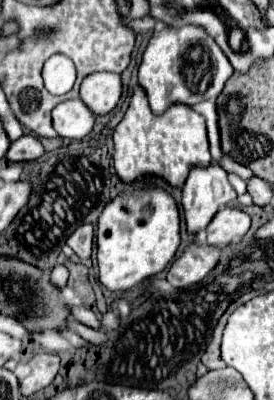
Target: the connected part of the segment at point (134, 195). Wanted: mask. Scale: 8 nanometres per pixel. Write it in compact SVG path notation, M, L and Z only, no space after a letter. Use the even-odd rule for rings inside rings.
M134 188L106 204L98 220L98 280L110 292L126 292L160 274L180 246L180 216L174 198L162 188Z

